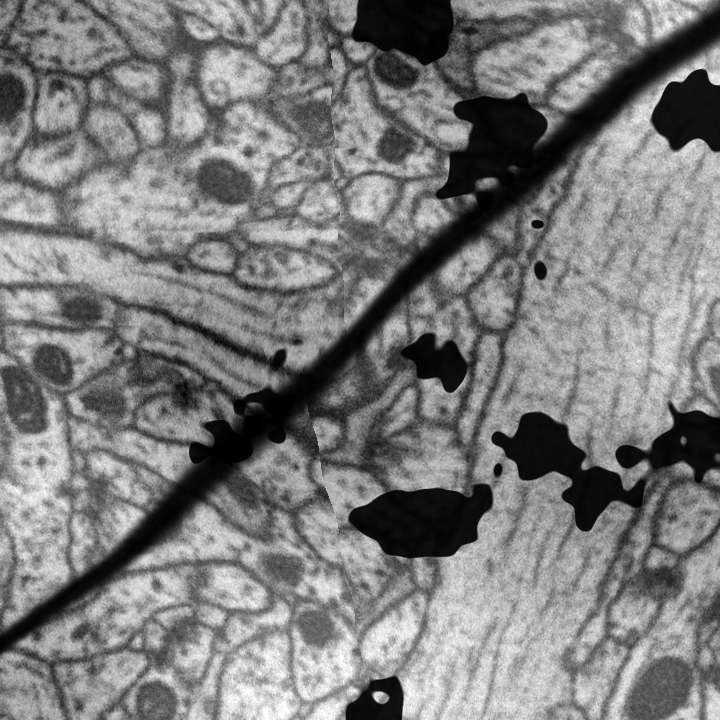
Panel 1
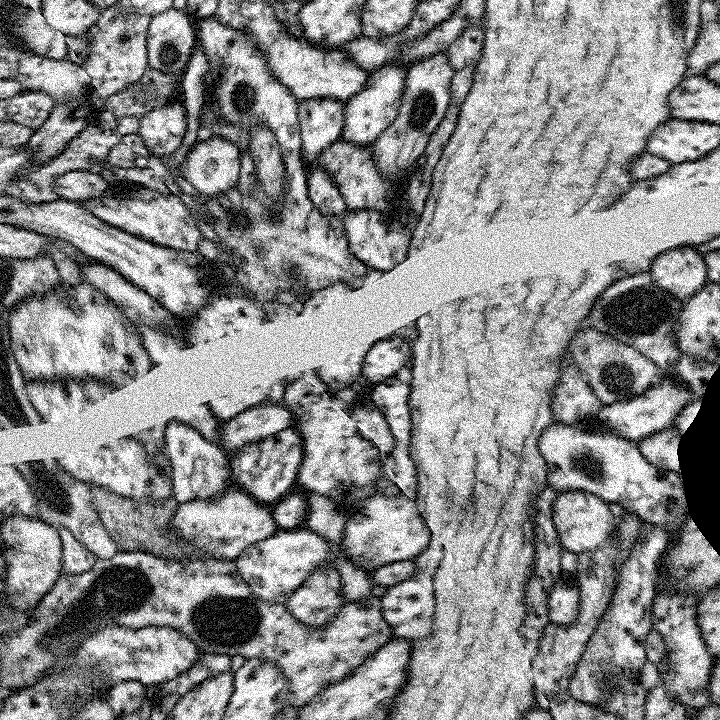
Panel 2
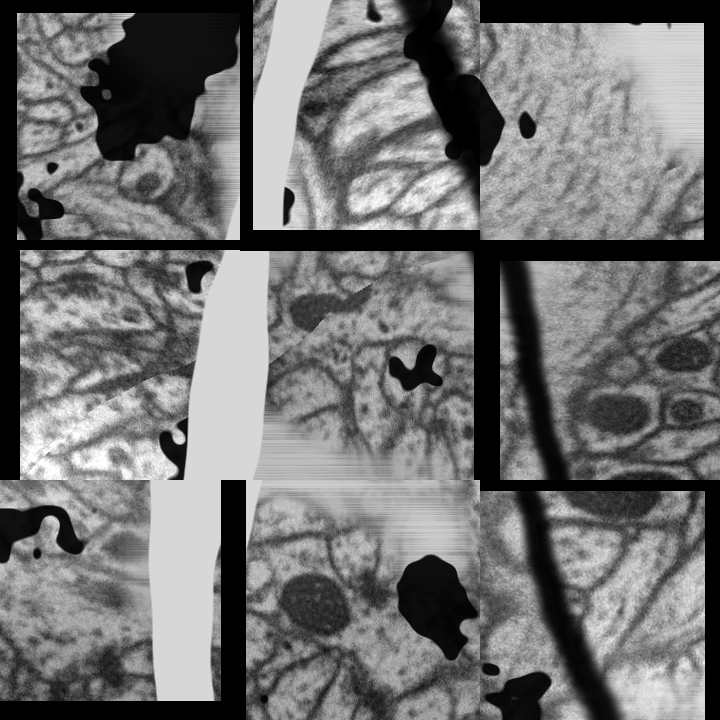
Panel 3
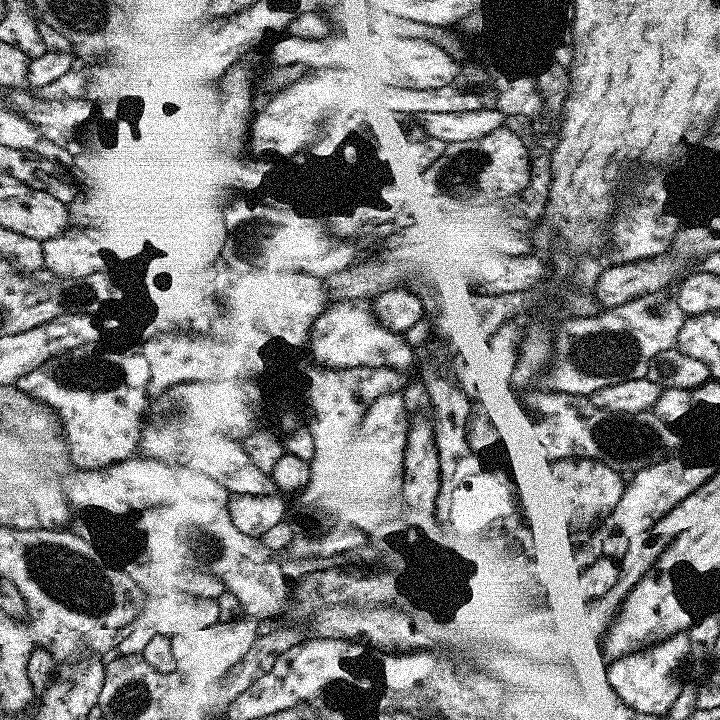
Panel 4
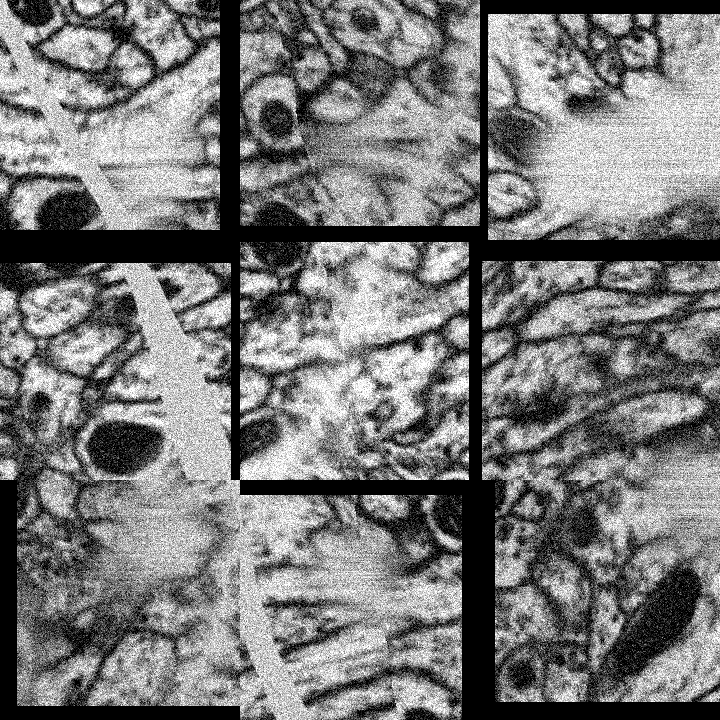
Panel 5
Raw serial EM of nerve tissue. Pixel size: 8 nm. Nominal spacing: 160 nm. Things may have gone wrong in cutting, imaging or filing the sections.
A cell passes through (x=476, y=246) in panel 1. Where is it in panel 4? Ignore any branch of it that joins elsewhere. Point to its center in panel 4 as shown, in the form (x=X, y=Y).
(x=345, y=338)

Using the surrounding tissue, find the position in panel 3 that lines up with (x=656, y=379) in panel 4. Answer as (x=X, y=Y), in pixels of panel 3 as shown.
(x=678, y=429)

